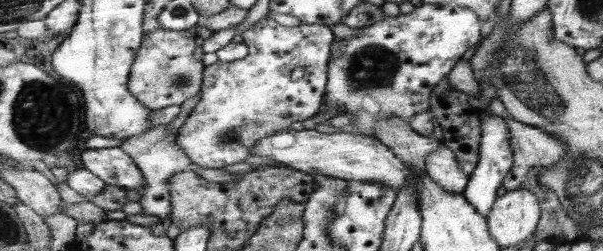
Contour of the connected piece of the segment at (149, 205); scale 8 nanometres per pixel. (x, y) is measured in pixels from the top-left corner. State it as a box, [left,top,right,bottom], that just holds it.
[120,125,238,227]

